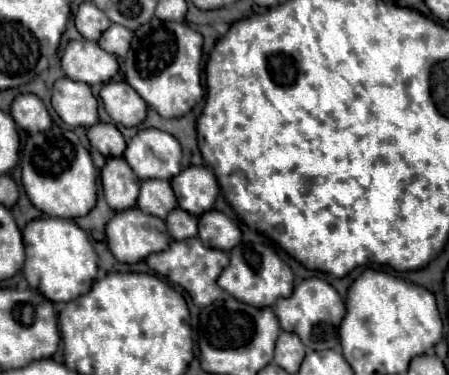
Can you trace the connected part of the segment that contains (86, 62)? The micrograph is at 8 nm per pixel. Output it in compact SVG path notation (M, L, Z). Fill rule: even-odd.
M85 38L67 44L61 58L61 68L67 78L89 86L105 84L119 72L117 58L105 52L97 42Z

